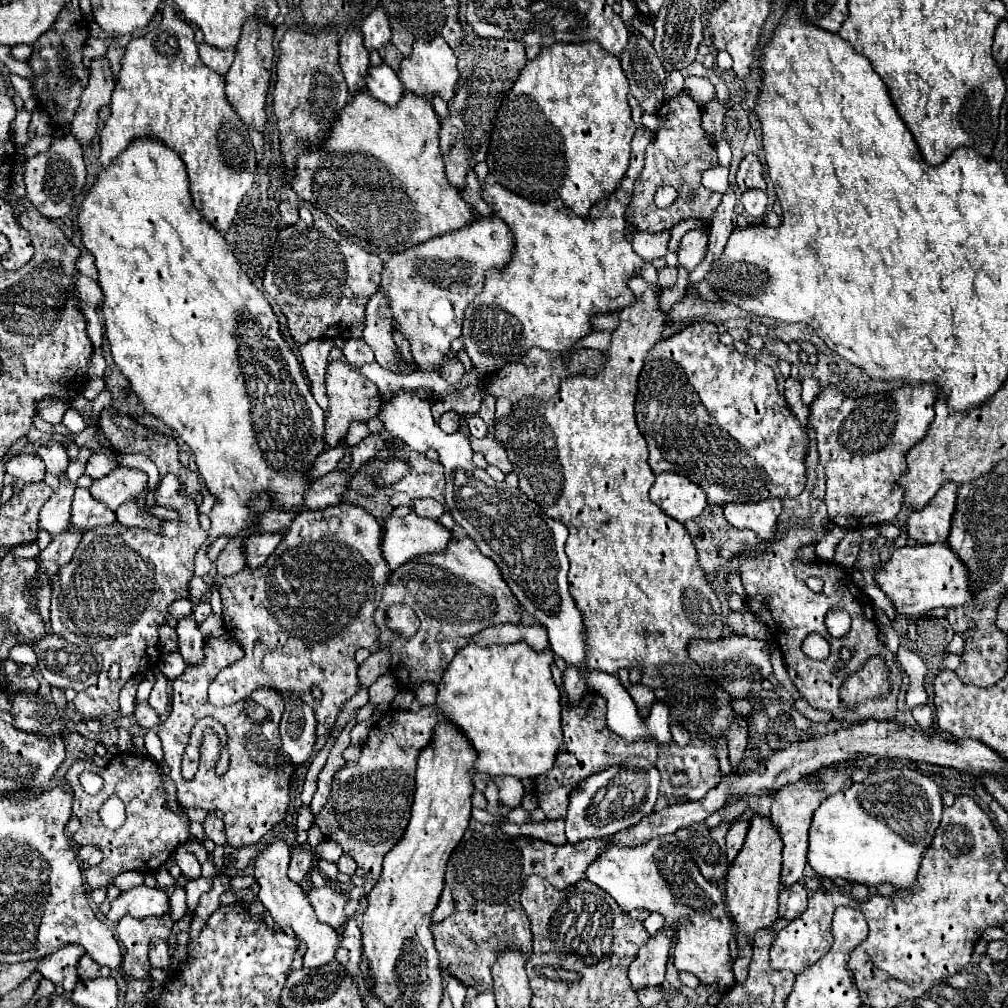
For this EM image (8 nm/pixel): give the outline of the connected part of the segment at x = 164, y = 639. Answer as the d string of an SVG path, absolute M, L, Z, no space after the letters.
M168 623L160 625L160 631L158 631L158 641L160 641L160 647L164 653L170 653L170 651L176 651L178 645L176 645L176 633L172 627L168 627Z

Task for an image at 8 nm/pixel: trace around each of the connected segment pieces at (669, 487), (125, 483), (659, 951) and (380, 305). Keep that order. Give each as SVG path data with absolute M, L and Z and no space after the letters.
M658 473L650 489L650 501L680 523L698 517L708 505L704 489L678 473Z
M118 467L106 477L98 479L90 487L90 495L96 501L102 501L108 509L116 511L122 503L138 497L148 485L148 475L136 469Z
M664 925L664 929L650 935L650 939L644 943L644 947L638 951L636 959L628 967L628 977L634 989L656 987L664 981L672 941L674 925Z
M374 293L366 307L366 327L364 339L372 347L376 361L398 375L408 375L414 371L412 365L404 365L404 361L396 353L396 345L392 341L392 313L390 303L384 293Z

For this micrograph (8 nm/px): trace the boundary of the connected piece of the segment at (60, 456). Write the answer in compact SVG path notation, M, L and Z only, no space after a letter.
M50 441L50 443L42 445L42 447L38 447L36 455L38 455L38 457L44 461L44 465L46 465L44 483L48 483L52 489L56 489L60 475L66 471L66 467L68 467L68 463L70 463L64 445L58 443L58 441Z

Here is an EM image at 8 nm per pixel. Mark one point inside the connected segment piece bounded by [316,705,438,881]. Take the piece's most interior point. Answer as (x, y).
(368, 809)

